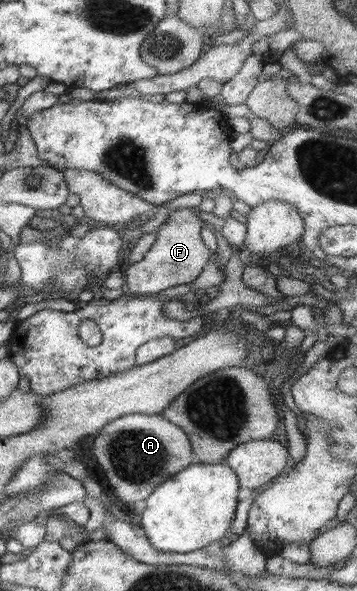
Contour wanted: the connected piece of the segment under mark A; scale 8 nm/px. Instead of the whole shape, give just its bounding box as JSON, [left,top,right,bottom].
[91,414,196,504]

